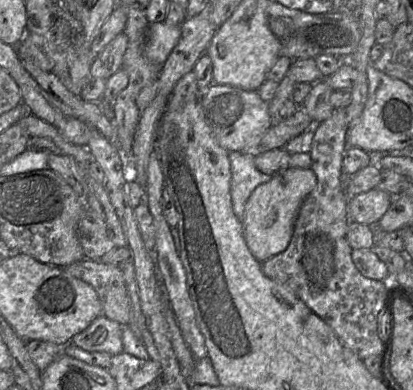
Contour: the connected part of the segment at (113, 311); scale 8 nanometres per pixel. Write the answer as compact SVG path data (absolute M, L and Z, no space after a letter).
M84 258L63 269L67 274L93 287L104 316L128 327L130 300L123 273L118 266Z

